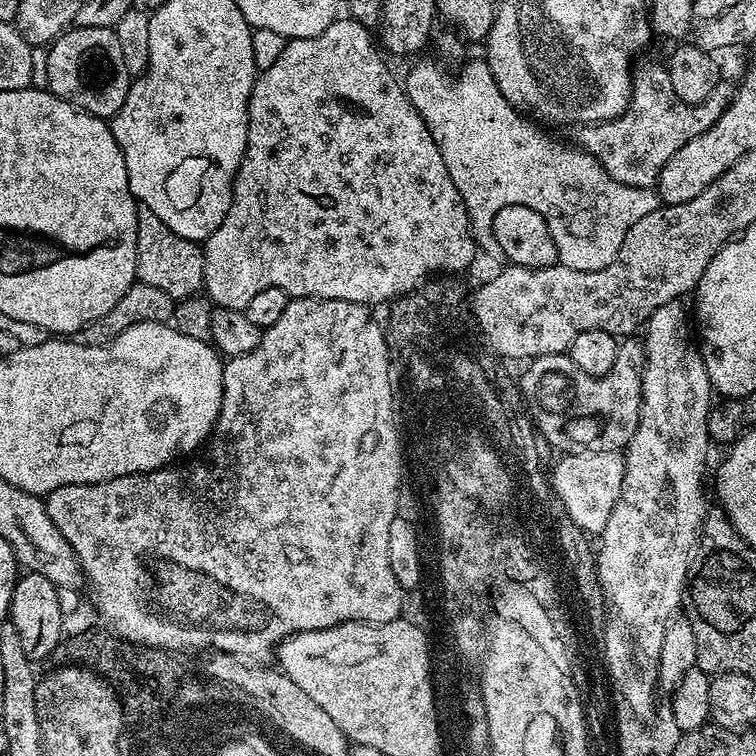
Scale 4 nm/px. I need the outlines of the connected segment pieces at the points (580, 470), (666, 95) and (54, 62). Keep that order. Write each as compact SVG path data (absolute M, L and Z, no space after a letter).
M573 452L561 455L559 459L550 468L551 487L556 499L585 534L603 532L624 485L623 455L620 452Z
M656 60L637 63L632 74L632 97L622 115L615 120L603 120L601 124L590 124L579 129L575 143L601 164L618 182L635 188L652 188L660 179L662 166L686 146L698 134L706 134L710 126L722 118L732 104L733 85L721 78L718 86L710 90L710 98L697 104L687 104L674 94L670 86L667 67Z
M69 27L52 41L47 54L47 91L58 98L101 118L115 116L126 102L130 77L113 29Z

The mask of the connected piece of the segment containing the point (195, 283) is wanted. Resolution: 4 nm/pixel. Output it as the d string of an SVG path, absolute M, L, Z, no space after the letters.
M140 210L136 213L136 225L138 226L138 234L136 235L136 279L139 283L149 284L150 286L156 286L158 290L162 290L163 293L168 294L172 301L185 300L188 296L195 296L204 287L204 249L197 241L187 240L182 238L178 234L171 232L167 226L152 212L147 210Z

